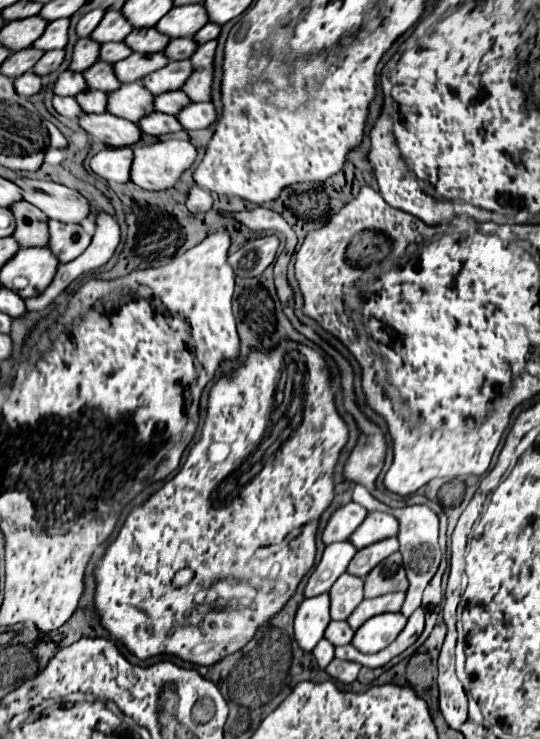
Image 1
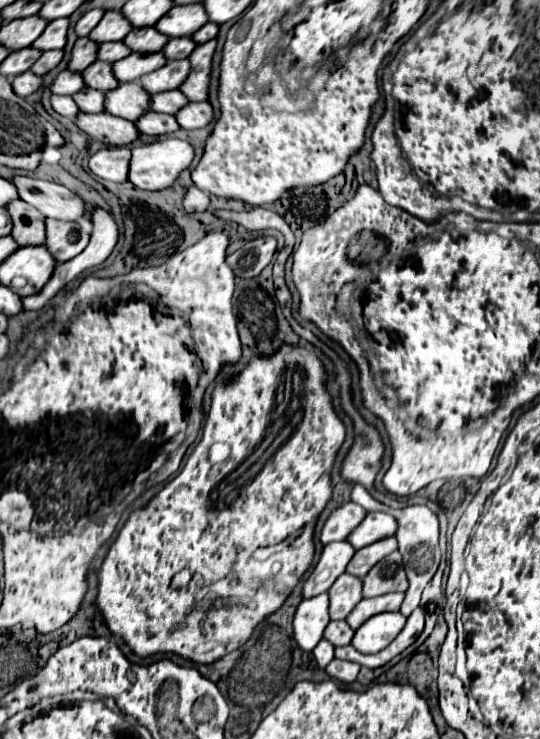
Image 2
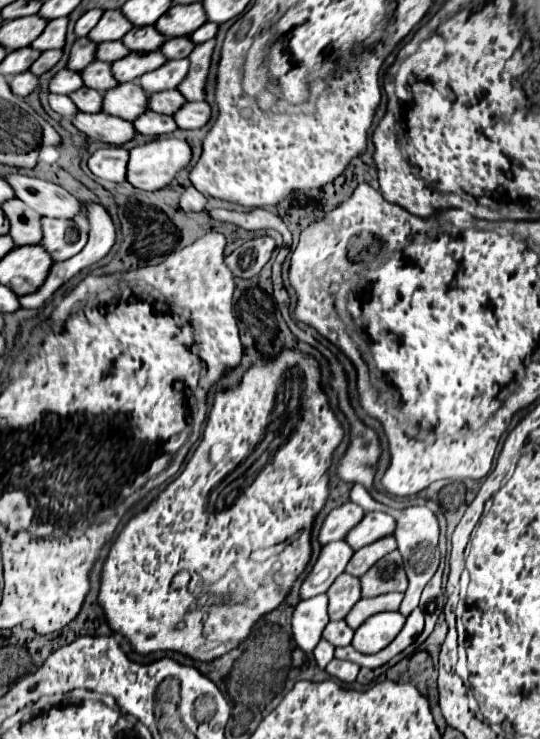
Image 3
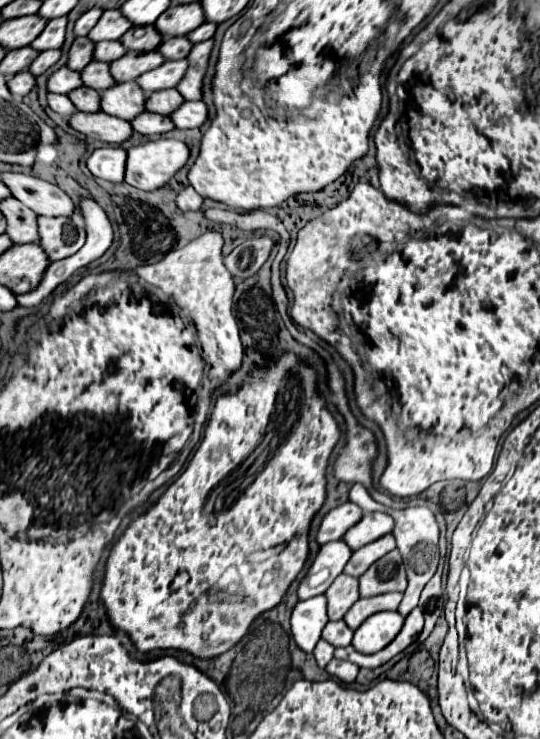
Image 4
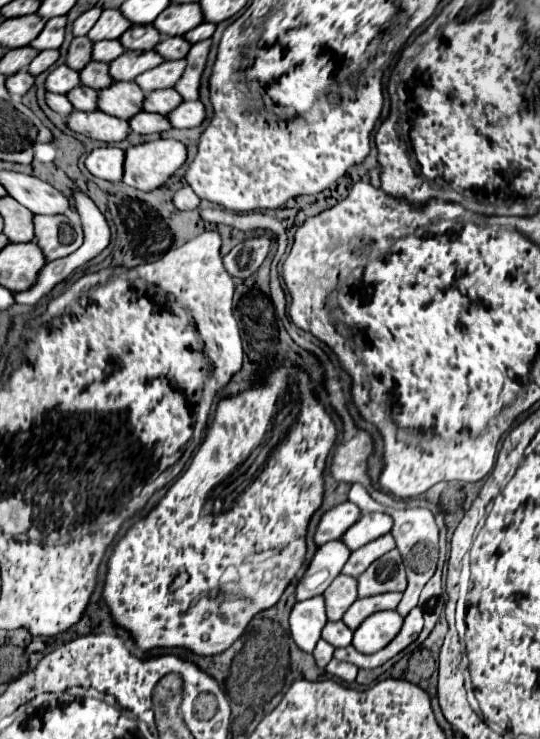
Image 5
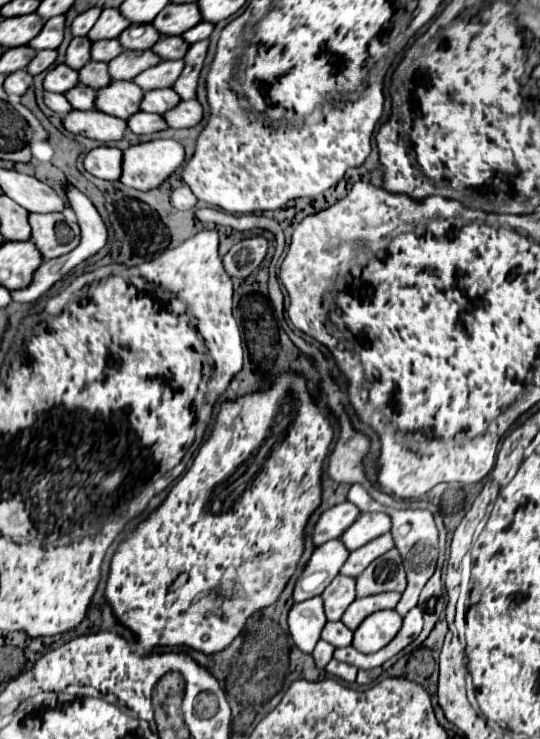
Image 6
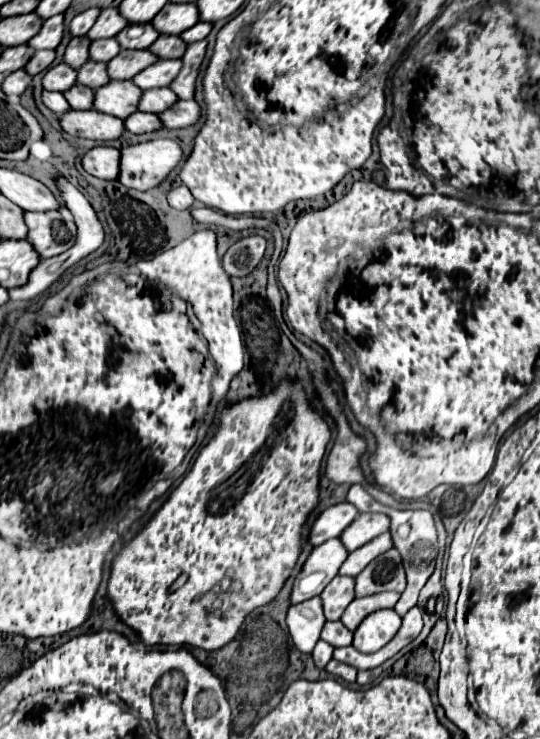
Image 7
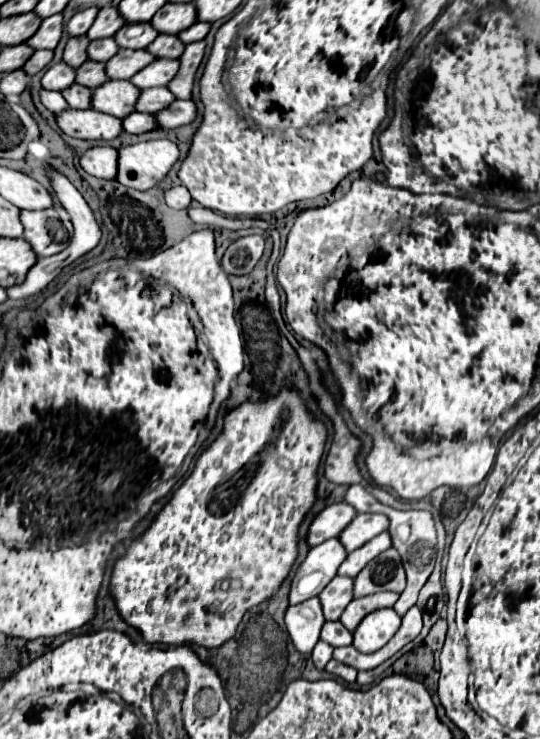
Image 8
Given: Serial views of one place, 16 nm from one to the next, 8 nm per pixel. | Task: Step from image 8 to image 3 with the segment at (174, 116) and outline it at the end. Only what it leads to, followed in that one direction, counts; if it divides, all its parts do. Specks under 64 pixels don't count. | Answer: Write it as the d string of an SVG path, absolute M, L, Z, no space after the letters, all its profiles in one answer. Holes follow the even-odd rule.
M186 102L172 118L178 128L202 128L210 120L210 106L206 102Z

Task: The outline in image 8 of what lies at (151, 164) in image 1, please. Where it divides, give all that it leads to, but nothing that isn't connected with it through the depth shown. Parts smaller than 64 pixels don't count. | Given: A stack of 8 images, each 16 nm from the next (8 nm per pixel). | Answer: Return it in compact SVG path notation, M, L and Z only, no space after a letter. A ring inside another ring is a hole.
M172 140L130 144L118 150L116 180L128 188L148 190L158 184L178 160L180 152Z

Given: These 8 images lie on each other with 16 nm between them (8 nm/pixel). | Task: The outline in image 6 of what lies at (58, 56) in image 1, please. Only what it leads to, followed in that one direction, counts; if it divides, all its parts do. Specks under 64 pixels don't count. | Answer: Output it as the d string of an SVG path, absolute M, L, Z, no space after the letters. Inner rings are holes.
M40 50L40 52L36 52L36 56L26 66L26 72L32 74L32 76L36 76L42 70L46 70L54 60L56 60L56 50Z

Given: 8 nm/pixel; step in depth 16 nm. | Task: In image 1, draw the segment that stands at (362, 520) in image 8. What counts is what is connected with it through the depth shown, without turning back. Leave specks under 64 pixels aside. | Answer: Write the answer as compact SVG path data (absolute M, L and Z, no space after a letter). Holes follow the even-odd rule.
M368 512L364 524L356 528L356 532L350 536L350 544L354 544L358 550L364 546L370 546L378 540L396 536L398 532L398 520L386 512Z

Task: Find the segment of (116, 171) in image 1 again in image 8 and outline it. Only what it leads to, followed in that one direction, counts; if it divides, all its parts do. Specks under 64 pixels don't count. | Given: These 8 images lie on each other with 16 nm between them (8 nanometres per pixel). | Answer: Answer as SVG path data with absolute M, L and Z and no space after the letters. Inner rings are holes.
M92 146L80 156L80 166L94 178L112 180L116 174L116 150L108 146Z

